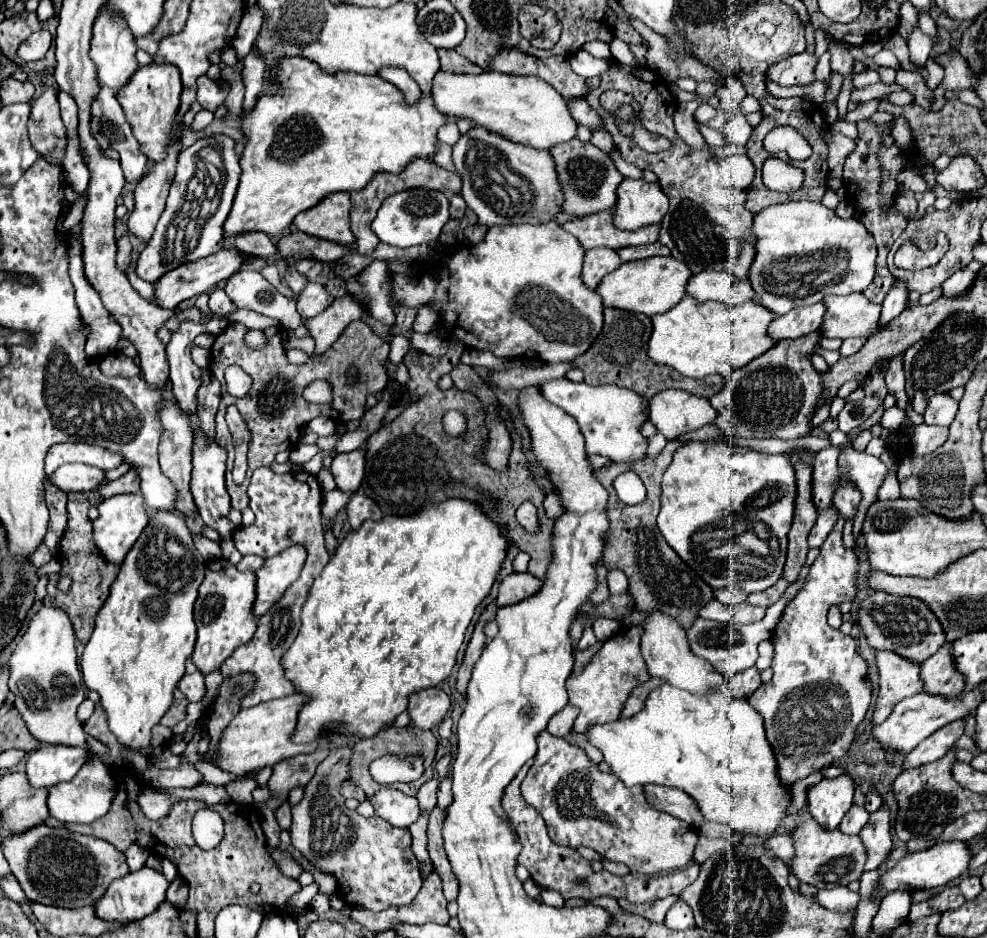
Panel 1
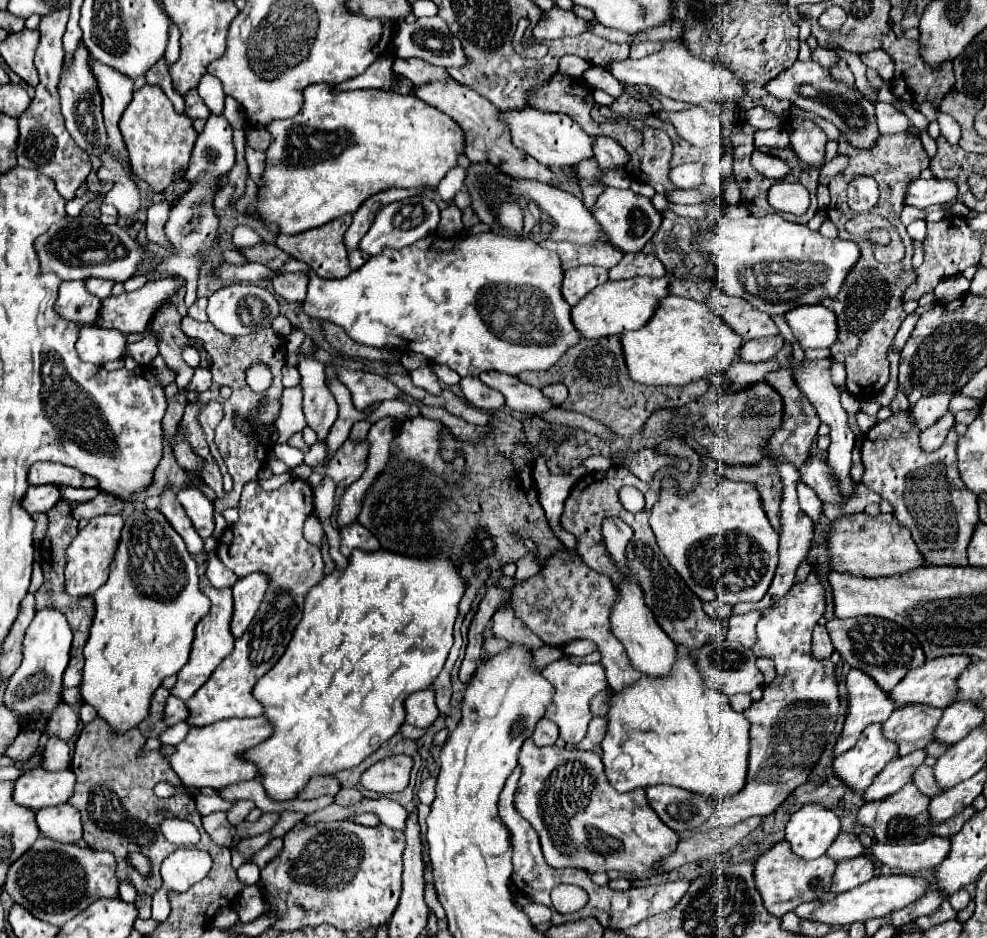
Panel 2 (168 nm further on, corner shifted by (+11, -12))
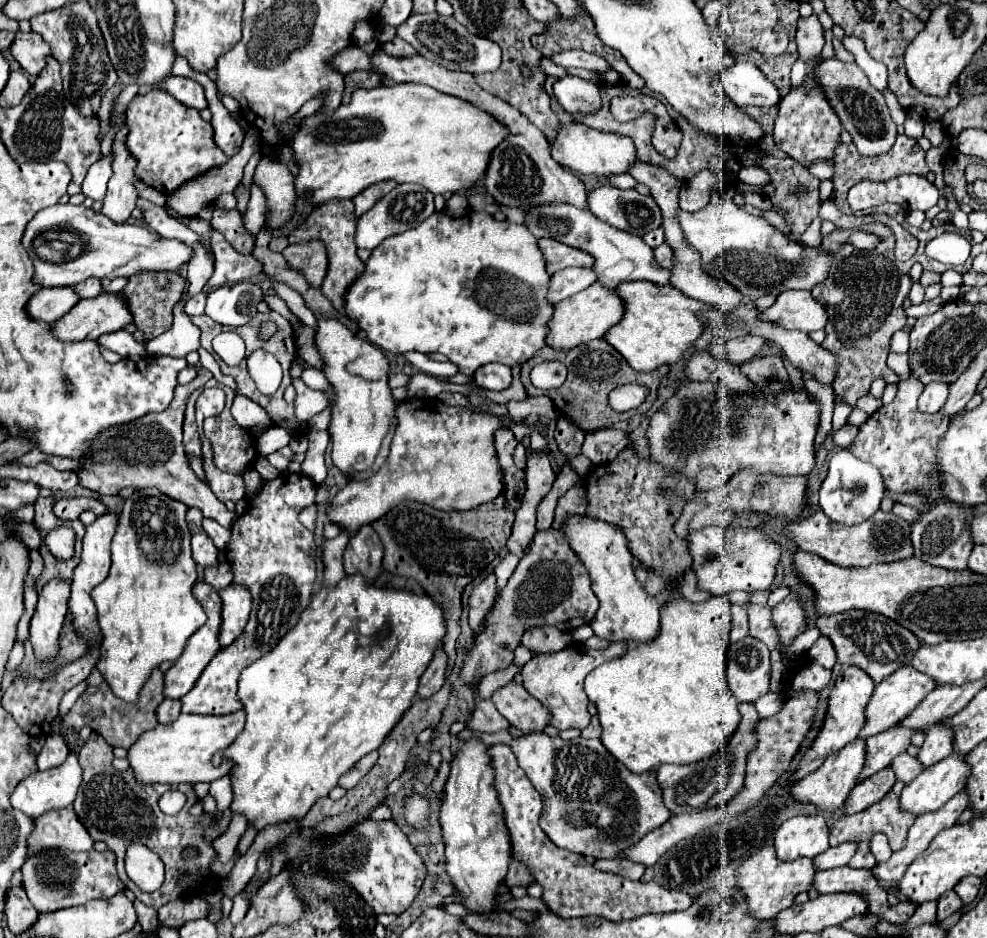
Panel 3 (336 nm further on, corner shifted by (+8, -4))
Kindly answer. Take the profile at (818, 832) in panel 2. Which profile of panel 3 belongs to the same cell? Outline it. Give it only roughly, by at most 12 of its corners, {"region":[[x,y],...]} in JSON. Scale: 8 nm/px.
{"region":[[822,816],[786,820],[774,836],[776,856],[792,862],[828,850]]}

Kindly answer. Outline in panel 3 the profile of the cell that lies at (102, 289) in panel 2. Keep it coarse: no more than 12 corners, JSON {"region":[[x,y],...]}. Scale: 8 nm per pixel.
{"region":[[84,280],[74,286],[80,298],[96,298],[100,280]]}

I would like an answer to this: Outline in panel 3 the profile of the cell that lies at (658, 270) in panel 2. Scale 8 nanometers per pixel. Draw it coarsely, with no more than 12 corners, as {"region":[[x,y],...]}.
{"region":[[664,242],[654,248],[662,268],[674,266],[674,250]]}

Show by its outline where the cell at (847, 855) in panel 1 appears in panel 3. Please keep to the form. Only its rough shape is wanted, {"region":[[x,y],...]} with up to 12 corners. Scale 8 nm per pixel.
{"region":[[774,846],[742,862],[748,912],[772,920],[810,888],[810,858],[782,862]]}

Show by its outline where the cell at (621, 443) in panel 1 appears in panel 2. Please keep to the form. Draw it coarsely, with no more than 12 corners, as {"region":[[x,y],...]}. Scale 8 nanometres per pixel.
{"region":[[503,372],[479,378],[507,408],[539,416],[555,406],[539,388]]}

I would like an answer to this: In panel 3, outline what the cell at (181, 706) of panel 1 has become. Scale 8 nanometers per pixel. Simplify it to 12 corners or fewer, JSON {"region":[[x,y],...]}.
{"region":[[156,668],[136,702],[90,686],[62,718],[60,734],[84,726],[130,748],[158,722],[164,674]]}

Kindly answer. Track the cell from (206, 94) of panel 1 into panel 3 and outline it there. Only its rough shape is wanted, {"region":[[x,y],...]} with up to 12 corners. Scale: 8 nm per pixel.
{"region":[[170,76],[160,84],[188,108],[204,110],[204,88]]}

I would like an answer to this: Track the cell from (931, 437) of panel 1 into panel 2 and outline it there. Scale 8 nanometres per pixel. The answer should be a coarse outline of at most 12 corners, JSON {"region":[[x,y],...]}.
{"region":[[947,412],[919,436],[923,452],[935,452],[945,442],[955,416]]}

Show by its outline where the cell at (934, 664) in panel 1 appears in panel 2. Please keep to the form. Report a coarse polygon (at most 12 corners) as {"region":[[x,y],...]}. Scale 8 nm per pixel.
{"region":[[905,704],[883,724],[897,756],[931,744],[941,708]]}

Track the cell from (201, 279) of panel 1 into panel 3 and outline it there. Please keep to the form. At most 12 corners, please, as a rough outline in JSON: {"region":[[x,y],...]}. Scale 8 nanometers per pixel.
{"region":[[120,294],[80,300],[52,328],[58,340],[98,340],[132,316]]}

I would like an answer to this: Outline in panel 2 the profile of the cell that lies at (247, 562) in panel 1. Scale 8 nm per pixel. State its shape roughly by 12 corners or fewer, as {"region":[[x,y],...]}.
{"region":[[209,554],[207,578],[215,588],[231,588],[239,576]]}

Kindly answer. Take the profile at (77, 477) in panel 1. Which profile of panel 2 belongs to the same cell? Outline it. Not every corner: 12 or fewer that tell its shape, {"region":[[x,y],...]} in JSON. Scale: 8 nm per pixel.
{"region":[[55,484],[29,486],[27,512],[49,512],[61,500]]}

